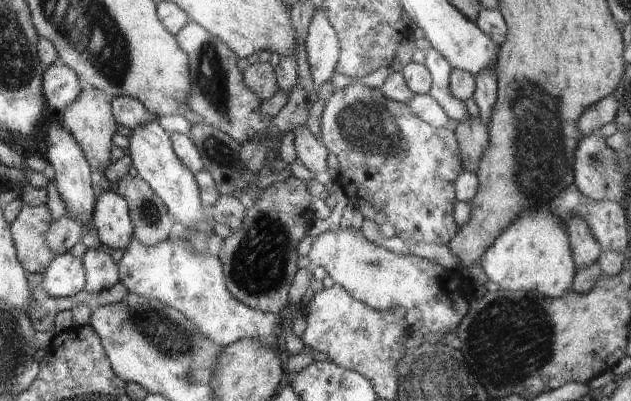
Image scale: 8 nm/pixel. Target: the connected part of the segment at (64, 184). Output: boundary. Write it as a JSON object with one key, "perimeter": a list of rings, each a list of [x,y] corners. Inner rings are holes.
{"perimeter":[[[51,125],[47,134],[48,148],[46,159],[55,169],[54,182],[61,200],[65,202],[67,216],[77,220],[82,226],[85,218],[92,218],[93,206],[95,206],[95,196],[97,195],[97,187],[91,183],[90,164],[83,154],[83,150],[79,148],[75,138],[66,127]]]}

